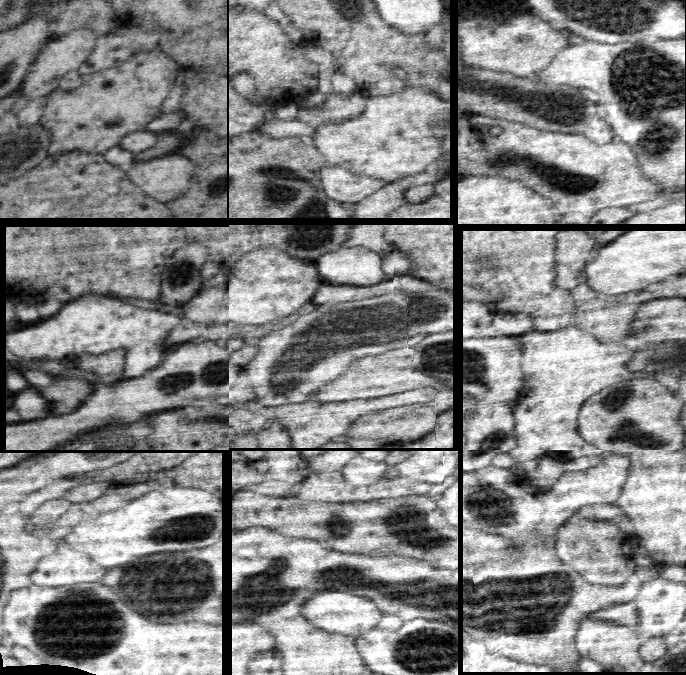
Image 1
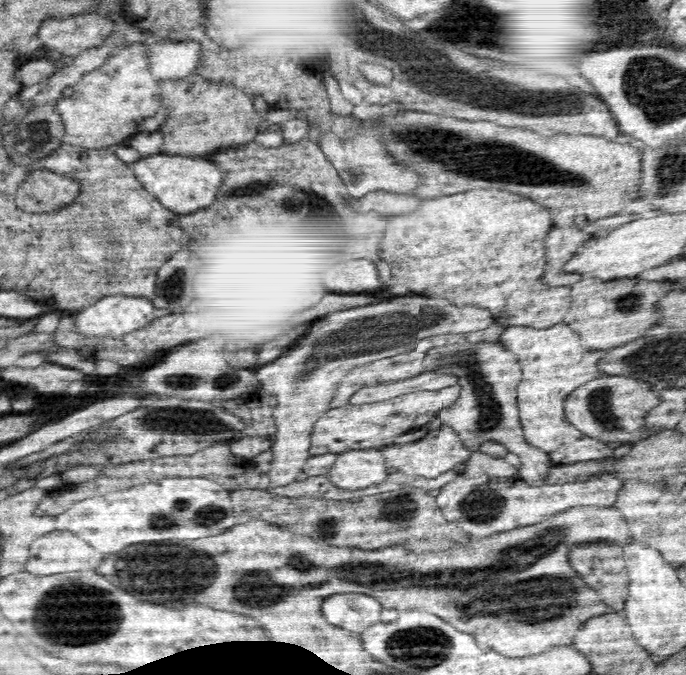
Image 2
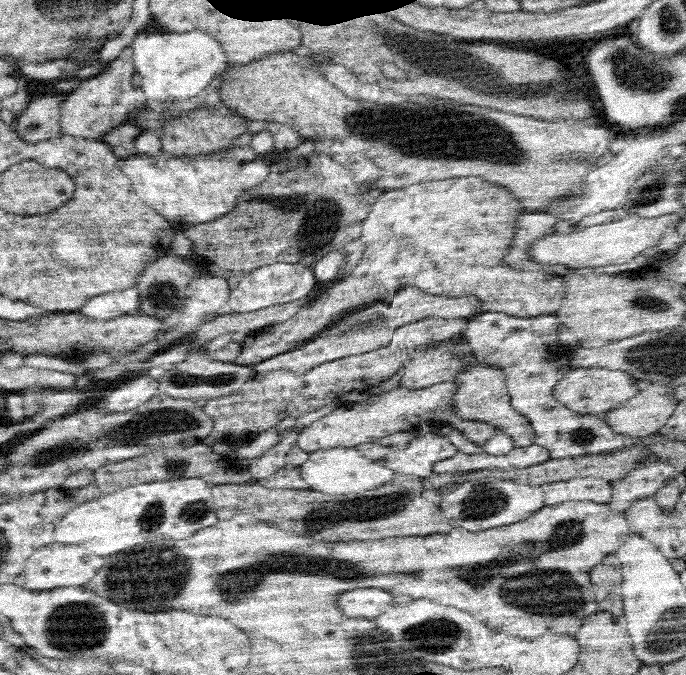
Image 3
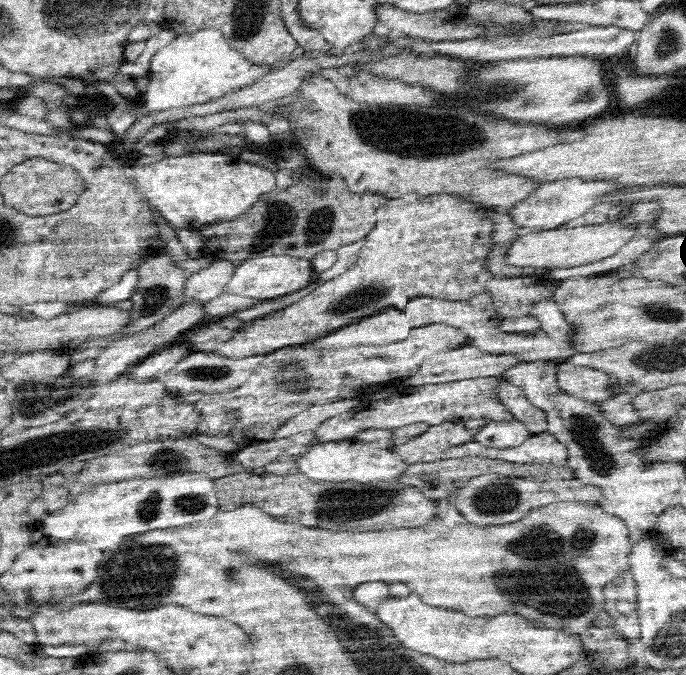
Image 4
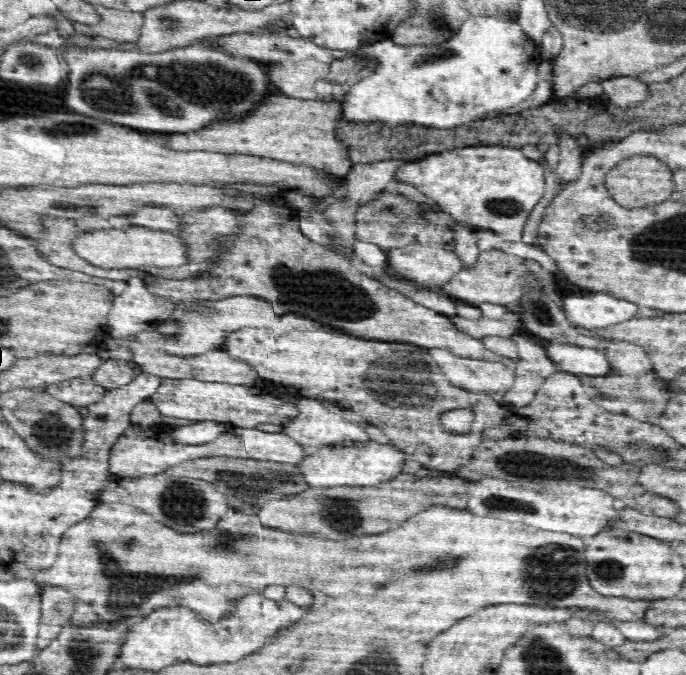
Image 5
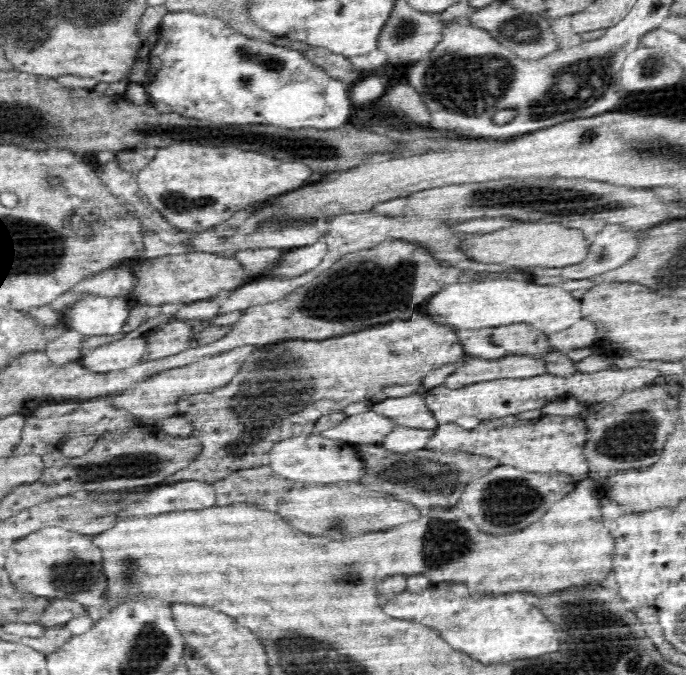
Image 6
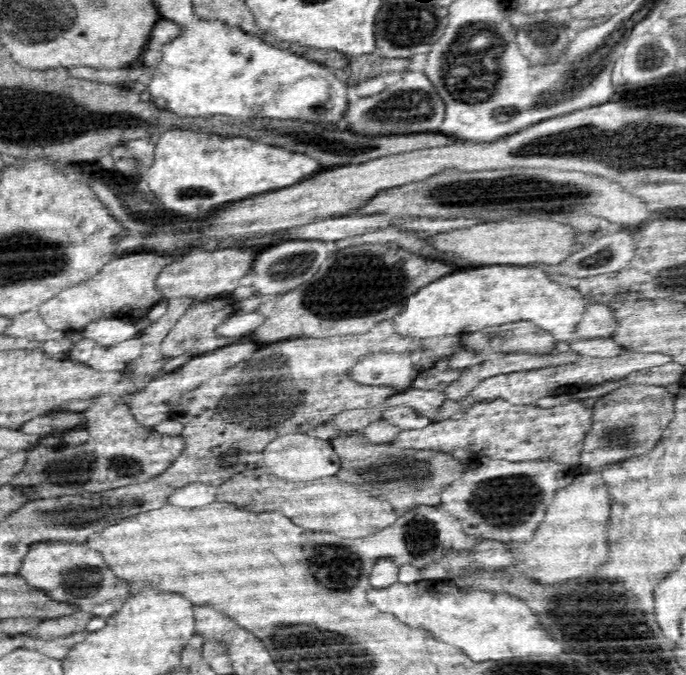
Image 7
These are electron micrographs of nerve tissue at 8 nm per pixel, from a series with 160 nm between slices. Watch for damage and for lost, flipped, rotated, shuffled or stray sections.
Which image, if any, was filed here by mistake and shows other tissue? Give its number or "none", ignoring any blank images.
none

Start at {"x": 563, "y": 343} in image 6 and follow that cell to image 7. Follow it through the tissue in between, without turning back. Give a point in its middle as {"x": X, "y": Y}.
{"x": 599, "y": 322}

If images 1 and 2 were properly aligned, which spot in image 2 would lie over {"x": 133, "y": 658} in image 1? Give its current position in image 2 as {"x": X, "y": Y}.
{"x": 137, "y": 647}

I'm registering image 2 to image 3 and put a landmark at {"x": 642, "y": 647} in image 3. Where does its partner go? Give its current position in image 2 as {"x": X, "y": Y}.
{"x": 649, "y": 648}

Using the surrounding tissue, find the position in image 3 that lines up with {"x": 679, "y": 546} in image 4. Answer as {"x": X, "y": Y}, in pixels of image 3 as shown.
{"x": 673, "y": 543}

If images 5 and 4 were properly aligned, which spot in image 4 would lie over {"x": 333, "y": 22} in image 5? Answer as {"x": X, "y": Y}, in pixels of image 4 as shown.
{"x": 345, "y": 29}

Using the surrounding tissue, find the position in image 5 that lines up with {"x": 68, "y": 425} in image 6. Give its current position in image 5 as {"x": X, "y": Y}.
{"x": 617, "y": 425}

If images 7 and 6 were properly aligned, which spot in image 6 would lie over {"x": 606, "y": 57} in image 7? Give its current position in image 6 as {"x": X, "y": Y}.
{"x": 604, "y": 70}

